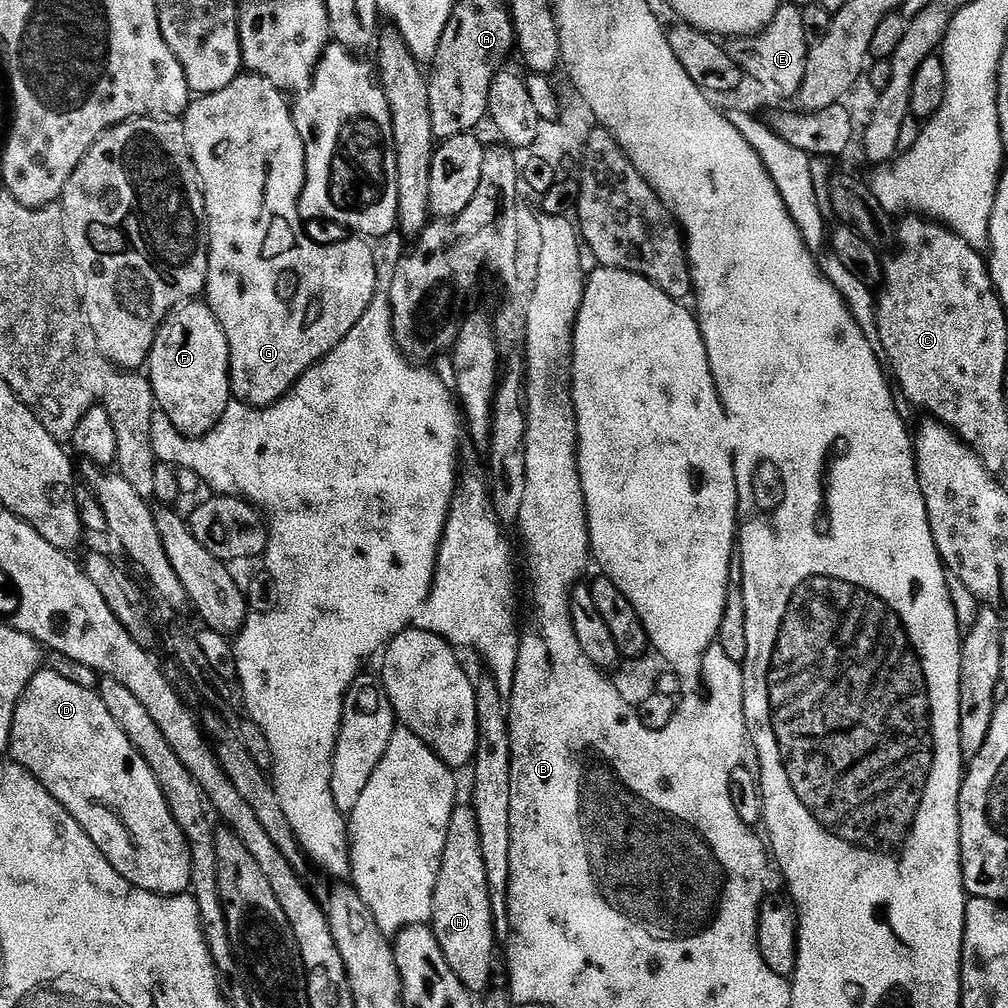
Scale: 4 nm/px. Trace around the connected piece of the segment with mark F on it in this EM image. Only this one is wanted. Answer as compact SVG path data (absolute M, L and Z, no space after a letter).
M184 302L160 325L160 333L154 338L152 353L148 355L146 376L152 386L152 395L159 411L170 418L173 426L184 436L199 438L205 436L222 418L233 399L232 383L228 373L228 343L218 318L204 302Z

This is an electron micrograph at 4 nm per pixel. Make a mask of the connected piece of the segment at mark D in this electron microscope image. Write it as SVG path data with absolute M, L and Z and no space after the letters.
M41 670L26 686L12 719L12 756L46 786L50 795L86 830L90 842L102 850L106 862L136 888L159 896L182 896L191 889L191 848L171 814L154 772L146 759L110 716L99 691L83 688L60 672Z

